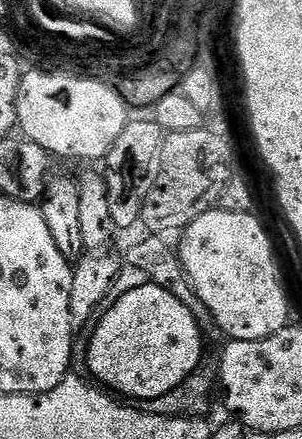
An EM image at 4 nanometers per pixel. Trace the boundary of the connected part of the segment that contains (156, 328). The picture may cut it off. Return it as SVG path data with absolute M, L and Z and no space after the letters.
M152 282L123 295L116 295L113 300L115 305L103 317L98 317L99 325L96 326L91 341L86 341L86 371L90 374L92 372L100 385L108 384L103 386L120 397L128 396L123 398L131 402L157 399L185 382L204 363L203 332L199 329L198 318L191 313L190 306L181 297L183 296L176 294L170 287Z

